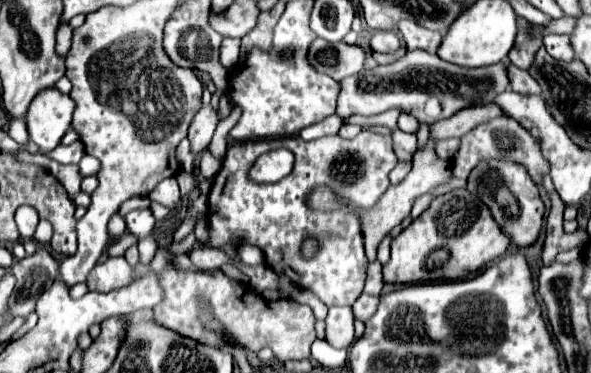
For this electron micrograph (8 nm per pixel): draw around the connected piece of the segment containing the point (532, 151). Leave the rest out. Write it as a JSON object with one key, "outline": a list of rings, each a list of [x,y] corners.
{"outline":[[[500,116],[488,124],[480,124],[474,130],[470,130],[466,136],[462,136],[460,148],[454,154],[454,158],[456,158],[456,166],[452,166],[452,172],[456,178],[468,178],[468,174],[480,160],[490,160],[490,158],[504,158],[522,164],[528,170],[534,184],[538,186],[542,184],[542,178],[550,172],[550,162],[544,158],[540,142],[534,136],[530,136],[530,132],[510,116]]]}

